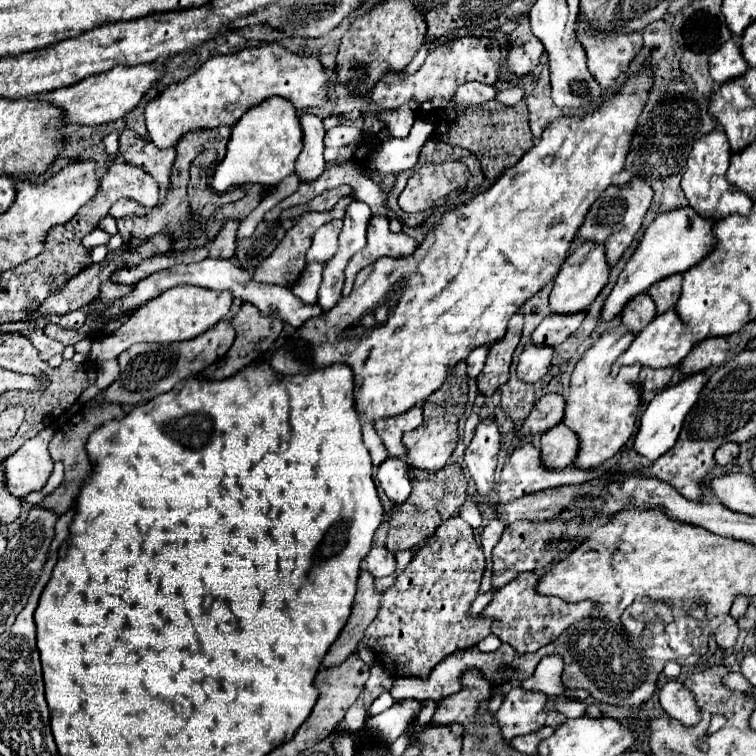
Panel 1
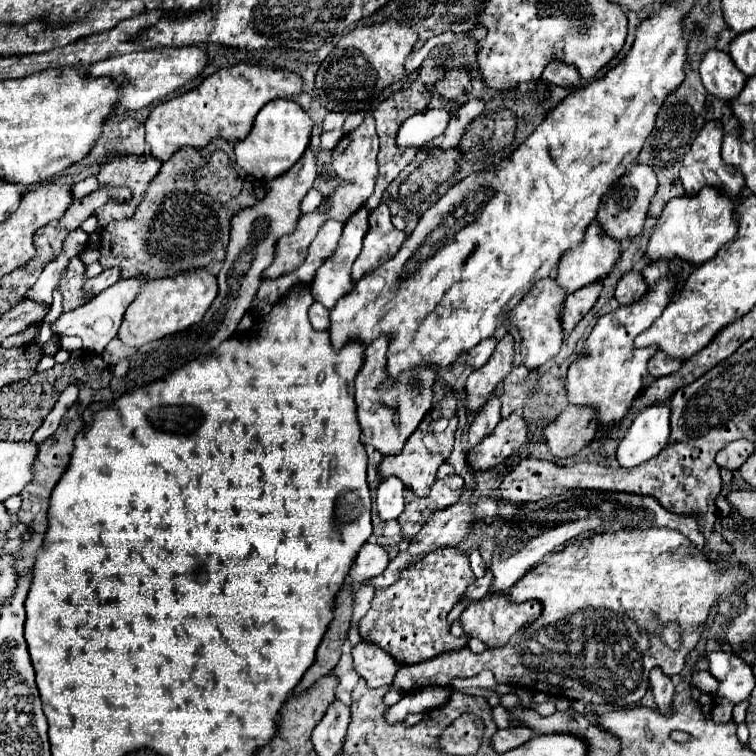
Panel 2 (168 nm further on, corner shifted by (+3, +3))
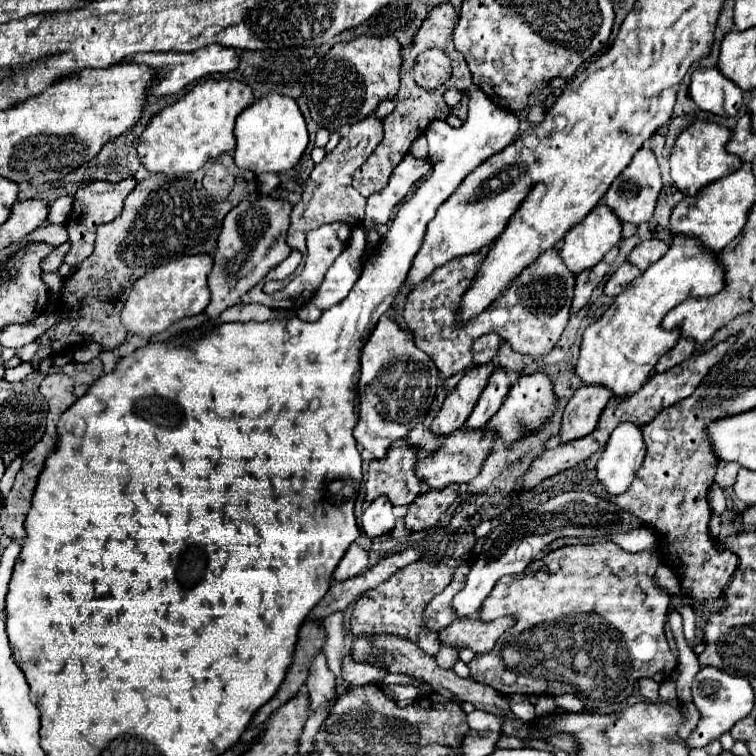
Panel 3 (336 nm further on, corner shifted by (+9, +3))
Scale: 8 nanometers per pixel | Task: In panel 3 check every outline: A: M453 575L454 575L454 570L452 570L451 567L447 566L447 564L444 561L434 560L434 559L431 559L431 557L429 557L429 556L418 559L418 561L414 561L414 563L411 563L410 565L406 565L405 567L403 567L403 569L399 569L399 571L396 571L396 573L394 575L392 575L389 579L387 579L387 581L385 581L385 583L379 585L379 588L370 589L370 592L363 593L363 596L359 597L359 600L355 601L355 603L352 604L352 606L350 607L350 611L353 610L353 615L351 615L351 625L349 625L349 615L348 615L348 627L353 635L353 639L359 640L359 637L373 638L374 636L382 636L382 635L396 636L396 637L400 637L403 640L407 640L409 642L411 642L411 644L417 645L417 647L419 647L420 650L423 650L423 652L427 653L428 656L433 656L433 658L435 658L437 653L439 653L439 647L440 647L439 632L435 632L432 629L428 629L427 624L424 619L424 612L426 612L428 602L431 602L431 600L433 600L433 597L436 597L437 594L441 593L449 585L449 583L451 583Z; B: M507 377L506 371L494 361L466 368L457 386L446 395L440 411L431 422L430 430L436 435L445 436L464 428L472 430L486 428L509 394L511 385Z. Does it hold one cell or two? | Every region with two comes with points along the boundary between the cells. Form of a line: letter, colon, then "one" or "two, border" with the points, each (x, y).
A: one
B: two, border (496, 364), (468, 414), (463, 424), (464, 427)

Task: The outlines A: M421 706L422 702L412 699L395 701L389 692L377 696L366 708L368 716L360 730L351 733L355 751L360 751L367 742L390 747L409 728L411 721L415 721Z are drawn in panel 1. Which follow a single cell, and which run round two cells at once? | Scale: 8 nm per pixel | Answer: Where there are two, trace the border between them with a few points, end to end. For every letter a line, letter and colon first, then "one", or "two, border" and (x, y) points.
A: two, border (394, 700), (379, 713), (368, 716)

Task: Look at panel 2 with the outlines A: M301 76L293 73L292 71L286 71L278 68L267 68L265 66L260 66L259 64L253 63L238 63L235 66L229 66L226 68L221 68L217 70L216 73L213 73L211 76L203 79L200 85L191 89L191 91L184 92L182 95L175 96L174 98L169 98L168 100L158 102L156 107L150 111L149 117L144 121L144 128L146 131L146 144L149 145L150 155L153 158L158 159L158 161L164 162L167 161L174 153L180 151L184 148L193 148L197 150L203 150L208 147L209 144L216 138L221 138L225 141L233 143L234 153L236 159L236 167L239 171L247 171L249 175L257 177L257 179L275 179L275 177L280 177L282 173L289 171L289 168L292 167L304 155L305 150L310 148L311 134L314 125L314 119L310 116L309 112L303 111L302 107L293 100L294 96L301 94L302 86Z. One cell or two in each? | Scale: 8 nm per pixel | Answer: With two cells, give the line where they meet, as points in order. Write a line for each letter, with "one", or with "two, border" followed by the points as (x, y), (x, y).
A: two, border (292, 99), (280, 97), (270, 100), (256, 114), (248, 133), (233, 143)

